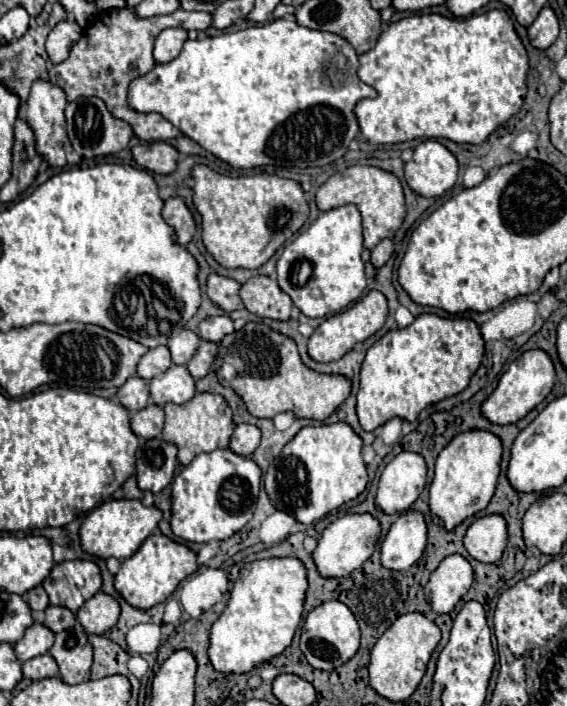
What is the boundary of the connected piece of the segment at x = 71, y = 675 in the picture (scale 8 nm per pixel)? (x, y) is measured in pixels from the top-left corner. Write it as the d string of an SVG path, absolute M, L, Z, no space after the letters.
M80 624L66 632L58 632L50 654L56 658L60 666L60 678L66 684L80 684L90 678L92 644L88 642L88 634Z

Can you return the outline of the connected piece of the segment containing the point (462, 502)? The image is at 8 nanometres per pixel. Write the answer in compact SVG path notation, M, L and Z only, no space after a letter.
M468 430L450 440L438 454L434 480L430 486L430 510L442 520L446 530L452 530L462 520L484 510L494 494L502 462L502 442L486 430Z

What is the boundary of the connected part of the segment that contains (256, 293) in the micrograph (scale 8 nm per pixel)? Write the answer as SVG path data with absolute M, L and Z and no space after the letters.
M254 276L242 284L240 298L244 306L262 318L288 320L292 310L292 300L278 288L278 282L270 276Z

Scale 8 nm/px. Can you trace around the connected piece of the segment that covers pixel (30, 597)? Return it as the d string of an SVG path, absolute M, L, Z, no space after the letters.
M42 586L32 588L28 594L24 594L24 598L26 598L26 602L30 604L32 610L46 610L48 604L50 604L48 594L46 594L46 590Z

